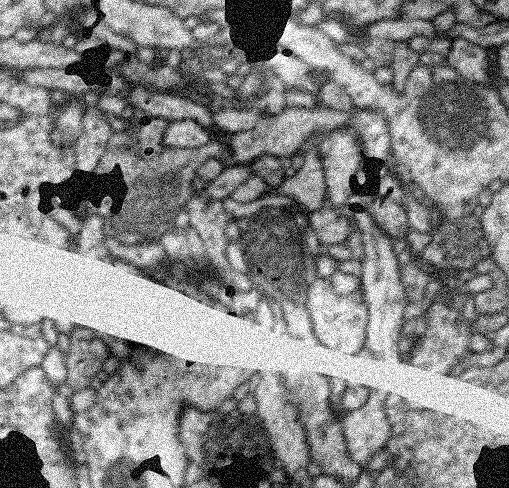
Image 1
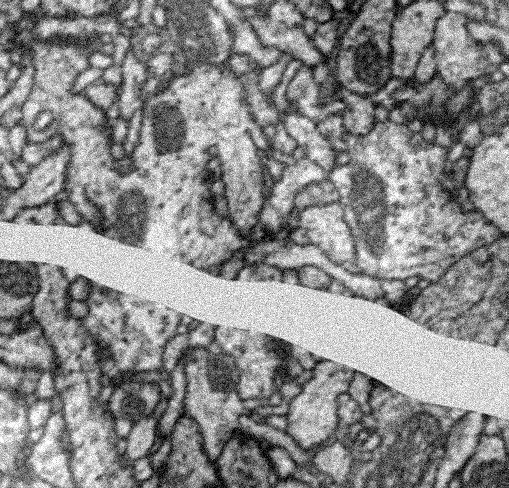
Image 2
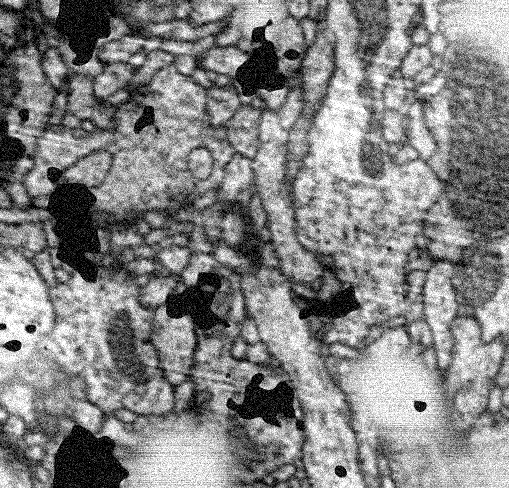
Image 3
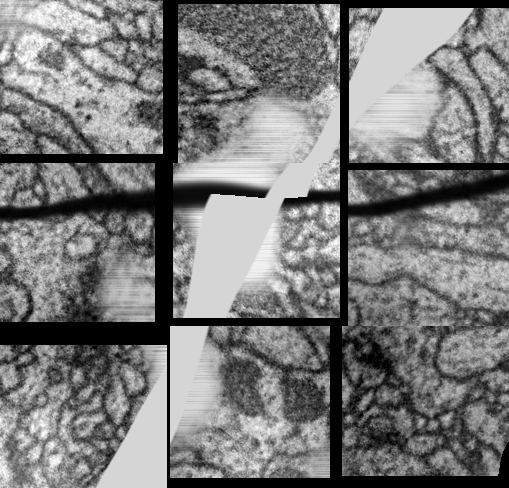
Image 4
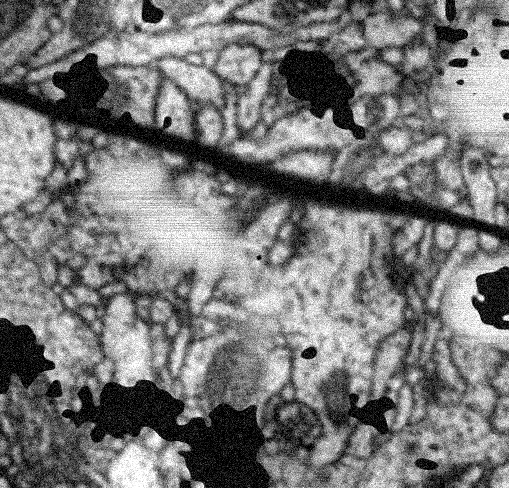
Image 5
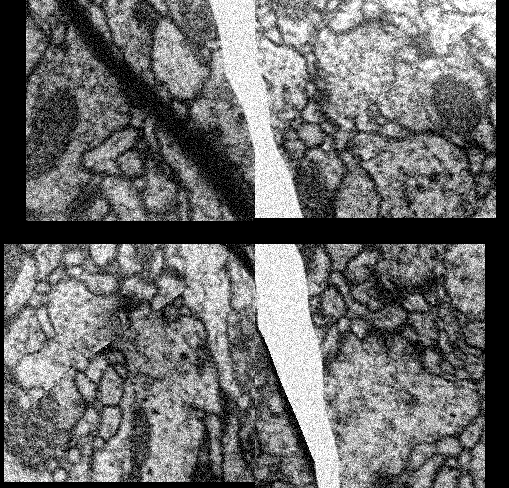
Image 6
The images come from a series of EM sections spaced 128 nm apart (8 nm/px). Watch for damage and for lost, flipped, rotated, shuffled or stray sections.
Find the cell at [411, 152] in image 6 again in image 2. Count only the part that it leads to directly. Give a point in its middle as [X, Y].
[407, 227]

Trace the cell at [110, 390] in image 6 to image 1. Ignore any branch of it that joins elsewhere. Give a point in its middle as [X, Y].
[185, 133]

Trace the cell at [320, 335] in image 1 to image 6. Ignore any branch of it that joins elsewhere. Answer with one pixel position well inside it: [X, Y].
[356, 208]

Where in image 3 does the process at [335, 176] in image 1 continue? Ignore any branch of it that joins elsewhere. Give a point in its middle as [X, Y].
[83, 104]

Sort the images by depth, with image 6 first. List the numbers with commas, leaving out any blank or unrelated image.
6, 3, 4, 2, 5, 1

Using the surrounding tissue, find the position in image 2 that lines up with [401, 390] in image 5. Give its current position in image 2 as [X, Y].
[49, 390]

